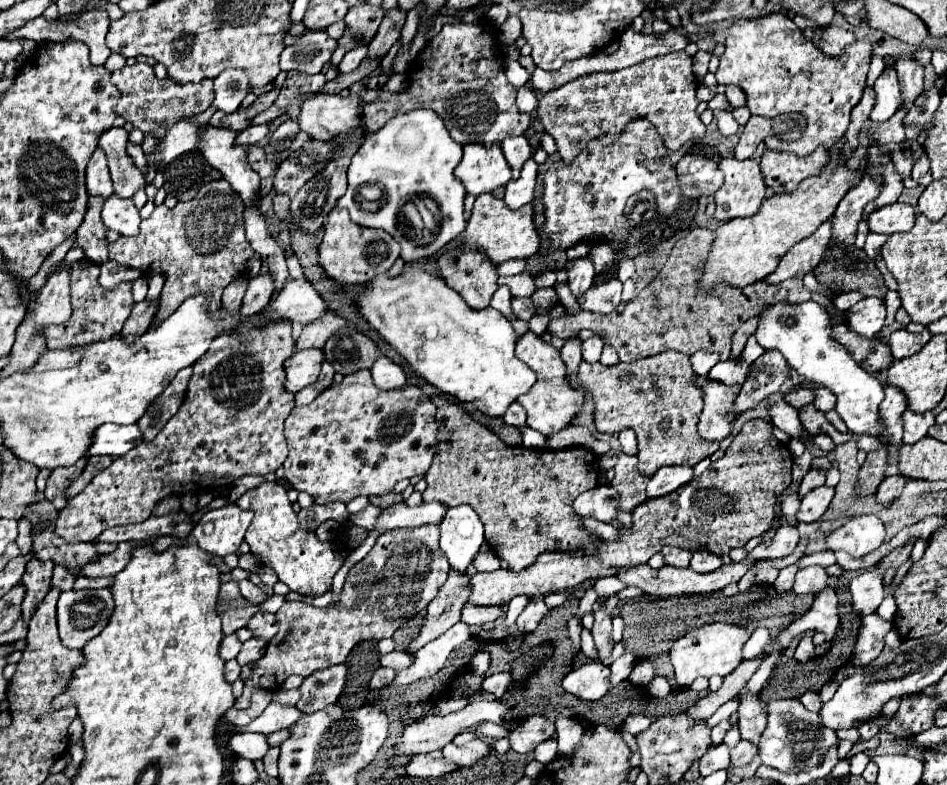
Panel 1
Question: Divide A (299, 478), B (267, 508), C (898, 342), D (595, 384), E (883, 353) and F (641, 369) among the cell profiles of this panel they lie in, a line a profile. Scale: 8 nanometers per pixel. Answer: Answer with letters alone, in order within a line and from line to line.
A
B
C
D F
E

